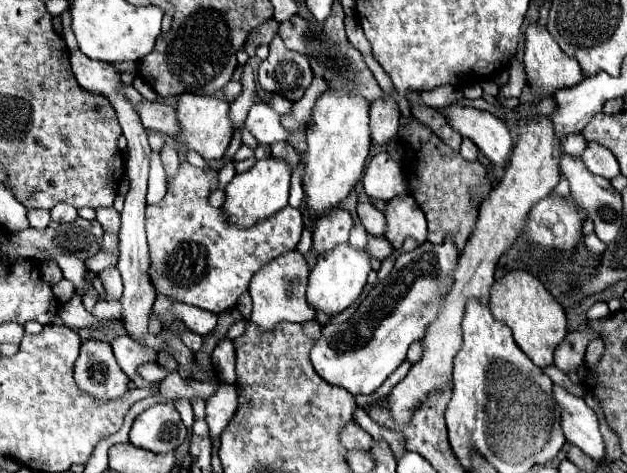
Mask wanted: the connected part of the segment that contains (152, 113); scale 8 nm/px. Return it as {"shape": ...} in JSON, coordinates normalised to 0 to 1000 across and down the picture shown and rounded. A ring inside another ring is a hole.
{"shape":[[[193,175],[190,192],[209,214],[215,235],[222,239],[225,264],[234,277],[254,277],[254,281],[270,285],[270,290],[282,290],[285,285],[285,260],[282,260],[282,243],[279,243],[276,226],[260,222],[254,214],[234,214],[209,180],[196,180]]]}

